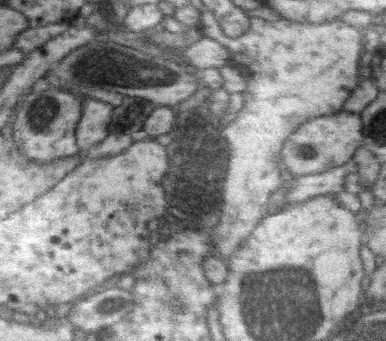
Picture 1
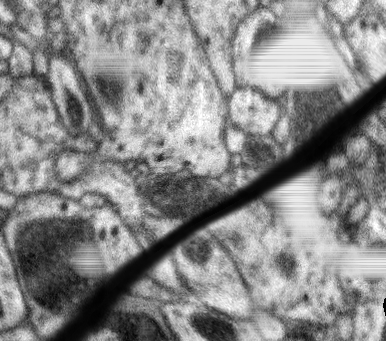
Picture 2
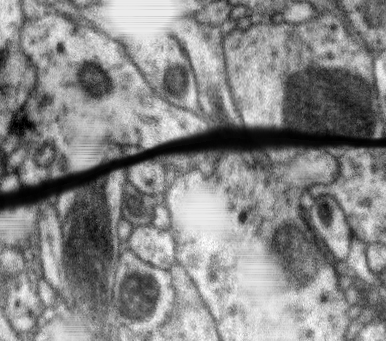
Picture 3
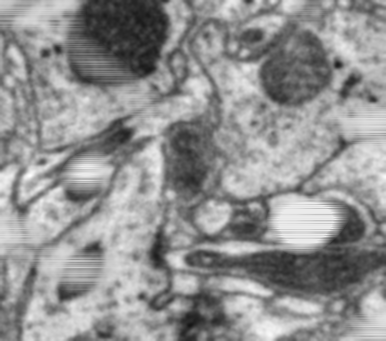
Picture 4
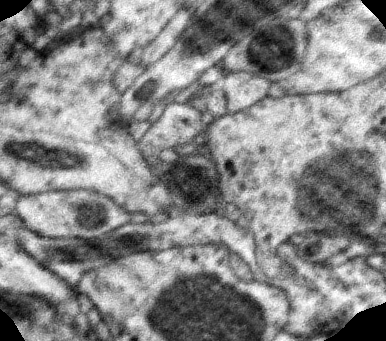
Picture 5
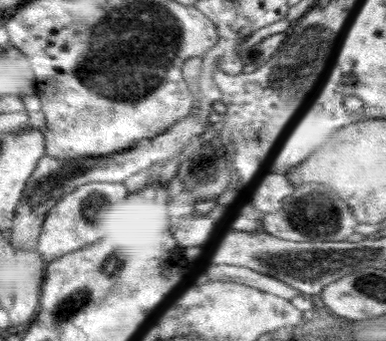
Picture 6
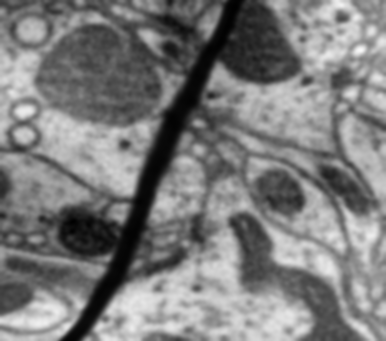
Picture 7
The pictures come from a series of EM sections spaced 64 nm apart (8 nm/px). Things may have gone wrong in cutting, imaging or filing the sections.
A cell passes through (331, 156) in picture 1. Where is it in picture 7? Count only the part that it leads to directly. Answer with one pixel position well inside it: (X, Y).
(293, 201)

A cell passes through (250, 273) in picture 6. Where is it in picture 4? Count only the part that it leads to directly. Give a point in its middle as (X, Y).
(228, 283)

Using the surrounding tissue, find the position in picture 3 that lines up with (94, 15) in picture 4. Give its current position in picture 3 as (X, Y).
(347, 92)

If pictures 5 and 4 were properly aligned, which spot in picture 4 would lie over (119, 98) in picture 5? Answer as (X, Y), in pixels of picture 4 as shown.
(173, 269)

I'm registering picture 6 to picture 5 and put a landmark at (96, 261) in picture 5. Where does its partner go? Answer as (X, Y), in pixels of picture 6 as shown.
(74, 157)

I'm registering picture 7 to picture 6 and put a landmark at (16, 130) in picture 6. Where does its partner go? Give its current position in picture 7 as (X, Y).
(364, 126)

